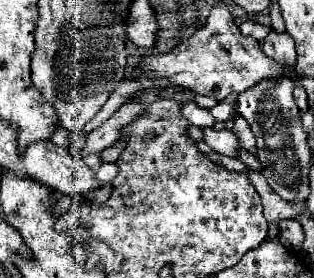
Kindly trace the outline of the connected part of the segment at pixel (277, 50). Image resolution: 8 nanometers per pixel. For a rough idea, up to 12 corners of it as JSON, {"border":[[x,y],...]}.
{"border":[[271,29],[263,52],[286,68],[295,69],[297,53],[291,35]]}

